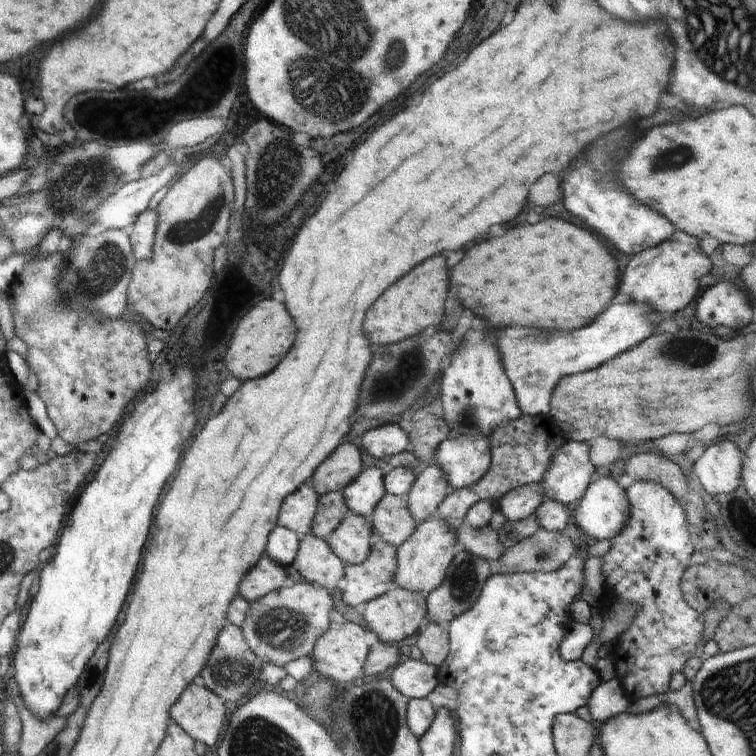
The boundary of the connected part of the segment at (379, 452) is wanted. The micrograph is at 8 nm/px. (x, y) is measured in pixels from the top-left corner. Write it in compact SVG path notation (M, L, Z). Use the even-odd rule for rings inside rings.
M384 424L363 434L362 448L372 458L386 460L394 454L410 450L408 431L398 424Z

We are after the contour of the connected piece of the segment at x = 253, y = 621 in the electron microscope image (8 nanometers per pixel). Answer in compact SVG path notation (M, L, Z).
M289 582L264 598L250 603L240 630L252 652L271 665L285 666L288 662L312 655L316 640L330 626L333 608L332 593L311 582Z

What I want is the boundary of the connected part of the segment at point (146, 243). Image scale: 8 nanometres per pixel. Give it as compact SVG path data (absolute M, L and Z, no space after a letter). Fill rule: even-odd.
M146 209L128 228L128 236L132 242L132 252L137 261L148 260L152 254L152 240L156 234L156 209Z

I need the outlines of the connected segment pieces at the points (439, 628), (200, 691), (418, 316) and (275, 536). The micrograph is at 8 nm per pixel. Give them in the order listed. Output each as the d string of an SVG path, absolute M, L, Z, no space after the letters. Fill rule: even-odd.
M425 622L420 629L416 645L422 652L424 662L435 667L440 666L446 660L449 651L449 636L446 627L433 622Z
M199 680L192 682L170 708L172 720L194 740L214 746L226 723L224 702Z
M432 258L430 264L418 264L412 268L404 278L400 278L396 284L380 296L372 308L366 312L364 322L362 322L362 332L366 334L368 342L372 344L396 344L404 338L412 337L422 332L434 330L440 327L440 322L444 318L444 304L448 298L448 286L450 286L450 276L444 258Z
M276 525L268 535L264 554L285 568L295 566L299 539L291 530Z

